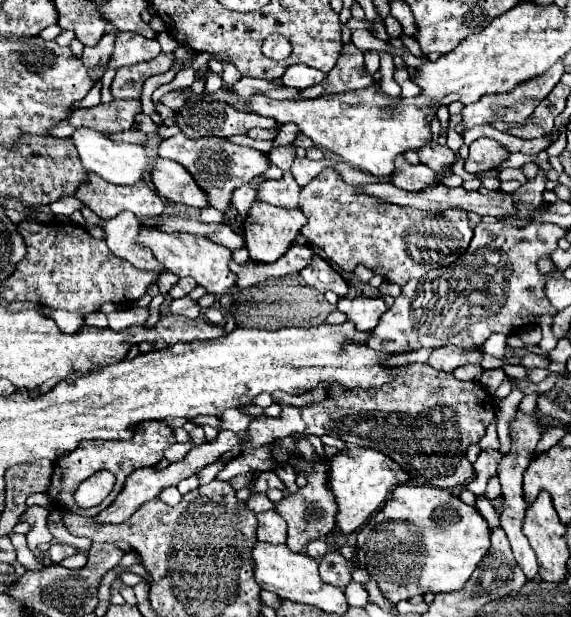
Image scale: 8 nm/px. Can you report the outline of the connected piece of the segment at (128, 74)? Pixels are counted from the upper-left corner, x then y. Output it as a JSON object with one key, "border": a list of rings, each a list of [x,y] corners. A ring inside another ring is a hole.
{"border":[[[158,54],[154,60],[118,68],[112,80],[112,96],[114,98],[140,98],[144,80],[154,74],[164,74],[170,66],[172,66],[172,54]]]}

